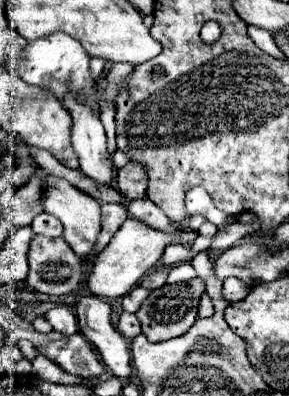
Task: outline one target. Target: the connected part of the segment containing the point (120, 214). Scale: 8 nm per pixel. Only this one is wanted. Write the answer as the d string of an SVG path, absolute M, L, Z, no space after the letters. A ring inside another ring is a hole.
M104 203L102 205L102 231L96 241L94 253L100 253L108 245L108 241L118 231L118 227L126 221L126 217L128 217L128 211L122 203Z

